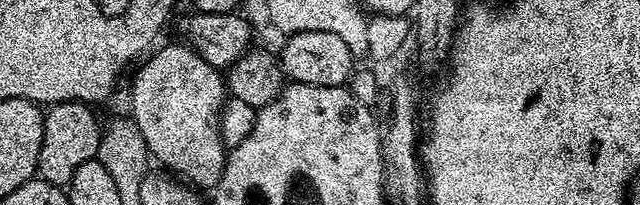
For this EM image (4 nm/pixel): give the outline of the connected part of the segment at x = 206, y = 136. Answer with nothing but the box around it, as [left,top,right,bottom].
[129,41,228,188]

